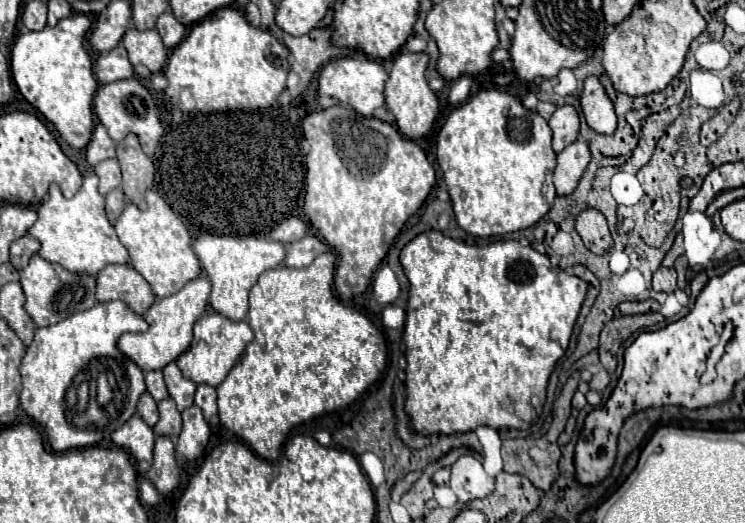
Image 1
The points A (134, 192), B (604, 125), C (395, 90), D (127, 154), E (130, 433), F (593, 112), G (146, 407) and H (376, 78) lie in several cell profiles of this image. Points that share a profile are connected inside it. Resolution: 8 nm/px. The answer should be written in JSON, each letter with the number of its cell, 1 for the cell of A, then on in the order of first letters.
{"A":1,"B":2,"C":3,"D":1,"E":4,"F":2,"G":5,"H":6}

